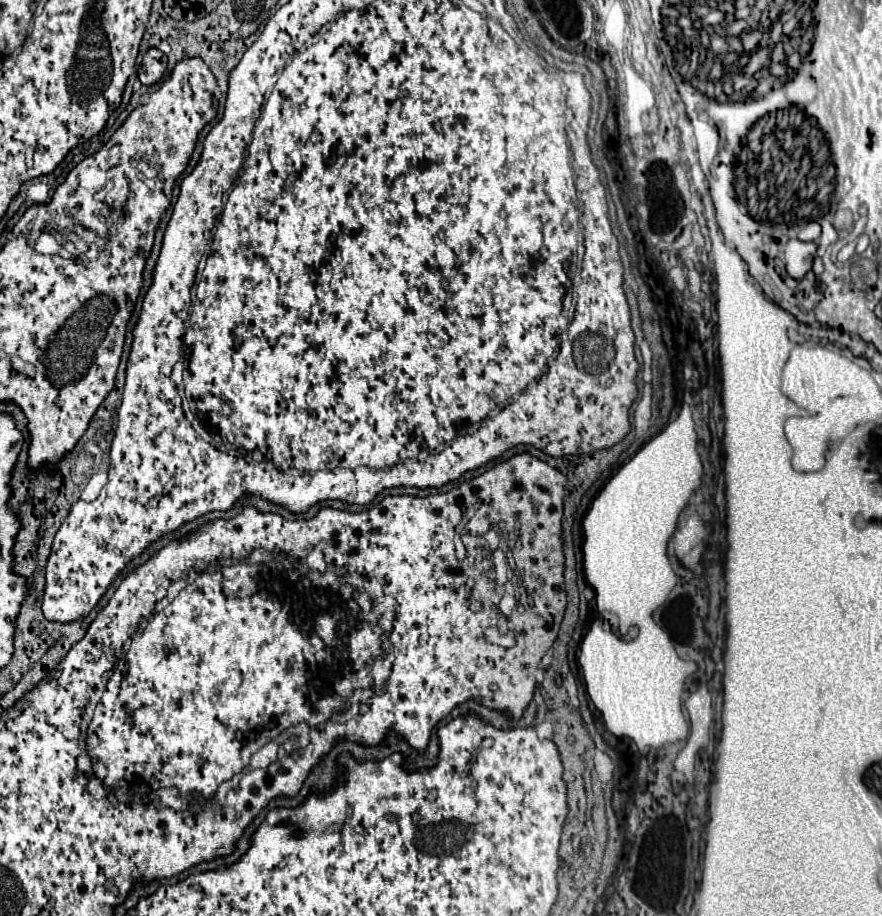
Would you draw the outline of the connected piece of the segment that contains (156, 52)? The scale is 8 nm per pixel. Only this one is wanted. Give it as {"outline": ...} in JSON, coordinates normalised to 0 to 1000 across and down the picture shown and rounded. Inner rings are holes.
{"outline":[[[168,53],[161,71],[156,73],[156,86],[161,88],[161,93],[175,93],[177,88],[181,88],[188,78],[188,69],[190,64],[181,53]]]}

